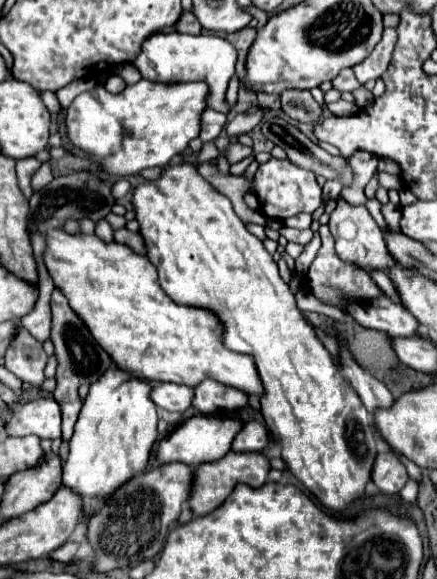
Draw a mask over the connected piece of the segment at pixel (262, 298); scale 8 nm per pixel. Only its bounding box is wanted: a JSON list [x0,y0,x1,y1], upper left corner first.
[133,164,377,512]

